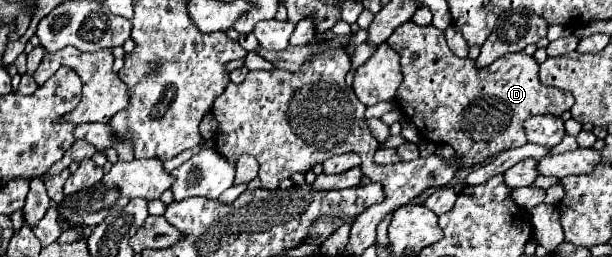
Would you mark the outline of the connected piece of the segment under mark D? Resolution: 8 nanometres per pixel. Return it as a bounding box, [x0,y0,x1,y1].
[387,21,573,169]

